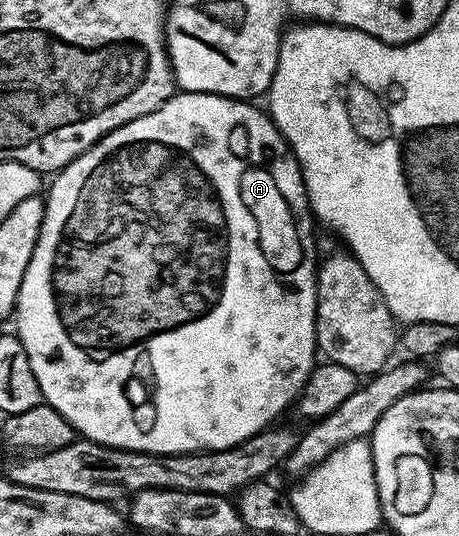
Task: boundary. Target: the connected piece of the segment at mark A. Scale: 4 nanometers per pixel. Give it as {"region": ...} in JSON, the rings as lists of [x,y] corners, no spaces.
{"region":[[[178,91],[178,92],[175,92],[175,94],[174,94],[174,96],[172,96],[172,97],[169,97],[169,98],[168,98],[168,100],[166,100],[166,101],[165,101],[165,102],[164,102],[164,104],[163,104],[163,105],[161,105],[161,107],[159,107],[159,109],[157,109],[157,110],[156,110],[156,111],[152,111],[152,112],[151,112],[151,113],[149,113],[149,114],[148,114],[148,115],[144,115],[144,116],[143,116],[143,117],[141,117],[141,118],[140,118],[140,119],[132,119],[132,120],[131,120],[131,121],[129,121],[129,122],[128,122],[128,123],[124,123],[124,124],[123,124],[123,125],[121,125],[121,126],[120,126],[120,127],[116,127],[116,128],[115,128],[115,129],[114,129],[114,130],[112,130],[112,131],[111,131],[111,133],[109,133],[109,134],[108,134],[108,135],[104,135],[104,136],[103,136],[103,137],[101,137],[101,138],[100,138],[100,140],[98,140],[98,142],[96,142],[96,144],[94,144],[94,145],[93,145],[93,147],[91,147],[91,149],[89,149],[89,150],[88,150],[88,151],[84,151],[84,152],[83,152],[83,153],[81,153],[81,154],[80,154],[80,156],[79,156],[79,157],[77,157],[77,158],[76,158],[76,159],[72,159],[72,163],[68,163],[68,164],[67,164],[67,165],[65,165],[65,166],[64,166],[64,168],[62,168],[62,169],[60,169],[60,170],[58,170],[58,172],[57,172],[57,174],[56,174],[56,176],[55,176],[55,177],[54,177],[54,178],[53,178],[53,180],[51,180],[51,181],[54,181],[54,182],[52,182],[52,183],[51,183],[51,185],[50,185],[50,194],[48,194],[48,195],[47,195],[47,194],[45,194],[45,197],[44,197],[44,200],[45,200],[45,203],[46,203],[46,214],[45,214],[45,215],[44,215],[44,219],[43,219],[43,220],[42,220],[42,226],[41,226],[41,227],[40,227],[40,235],[39,235],[39,236],[38,236],[38,242],[37,242],[37,243],[36,243],[36,247],[35,247],[35,248],[34,248],[34,250],[33,250],[33,251],[32,251],[32,259],[31,259],[31,260],[30,260],[30,262],[29,262],[29,263],[28,263],[28,267],[27,267],[27,268],[26,268],[26,270],[25,270],[25,271],[24,271],[24,279],[23,279],[23,280],[22,280],[22,286],[21,286],[21,287],[20,287],[20,291],[19,291],[19,292],[18,292],[18,304],[17,304],[17,306],[16,306],[16,318],[17,318],[17,317],[18,317],[18,329],[17,329],[17,328],[16,328],[16,335],[17,335],[17,336],[18,336],[18,337],[19,337],[19,338],[20,338],[20,339],[21,339],[21,340],[22,340],[22,342],[23,342],[23,343],[24,343],[24,351],[28,351],[28,363],[32,363],[32,375],[36,375],[36,383],[40,383],[40,391],[41,391],[41,392],[42,392],[42,400],[43,400],[43,402],[45,402],[45,404],[48,404],[48,405],[51,405],[51,406],[52,406],[52,407],[53,407],[53,409],[55,409],[55,410],[56,410],[56,411],[60,411],[60,415],[64,415],[64,419],[68,419],[68,423],[72,423],[72,427],[73,427],[73,428],[74,428],[74,431],[75,431],[75,434],[77,434],[77,436],[78,436],[78,437],[79,437],[79,438],[82,438],[82,439],[85,439],[85,440],[87,440],[87,441],[95,441],[95,442],[96,442],[96,443],[100,443],[100,444],[101,444],[101,445],[107,445],[107,446],[108,446],[108,447],[112,447],[112,448],[113,448],[113,449],[127,449],[127,450],[128,450],[128,451],[136,451],[136,452],[137,452],[137,453],[215,453],[215,452],[216,452],[216,451],[224,451],[224,450],[225,450],[225,449],[231,449],[231,448],[232,448],[232,447],[236,447],[236,446],[237,446],[237,445],[239,445],[239,444],[240,444],[240,443],[244,443],[244,439],[248,439],[248,438],[249,438],[249,437],[251,437],[251,436],[252,436],[252,435],[256,435],[256,434],[257,434],[257,433],[261,433],[261,432],[262,432],[262,430],[263,430],[263,429],[265,429],[265,428],[267,428],[267,427],[270,427],[270,426],[273,426],[273,425],[274,425],[274,424],[275,424],[275,422],[277,422],[277,421],[274,421],[274,420],[276,420],[276,419],[277,419],[277,417],[278,417],[278,416],[280,416],[280,415],[281,415],[281,413],[282,413],[282,412],[284,412],[284,411],[285,411],[285,409],[286,409],[286,408],[288,408],[288,407],[289,407],[289,405],[290,405],[290,408],[291,408],[291,406],[293,406],[293,405],[294,405],[294,404],[295,404],[295,402],[297,402],[297,400],[298,400],[298,394],[299,394],[299,393],[301,393],[301,392],[302,392],[302,388],[303,388],[303,387],[304,387],[304,383],[305,383],[305,382],[306,382],[306,381],[307,381],[307,379],[308,379],[308,378],[309,378],[309,377],[310,377],[310,370],[311,370],[311,369],[313,369],[313,368],[314,368],[314,366],[315,366],[315,364],[316,364],[316,342],[315,342],[315,340],[314,340],[314,312],[315,312],[315,311],[316,311],[316,303],[317,303],[317,302],[318,302],[318,283],[317,283],[317,280],[316,280],[316,260],[315,260],[315,261],[314,261],[314,225],[315,225],[315,226],[316,226],[316,221],[315,221],[315,218],[314,218],[314,217],[313,217],[313,216],[312,216],[312,214],[311,214],[311,211],[310,211],[310,201],[309,201],[309,199],[308,199],[308,198],[306,198],[306,184],[305,184],[305,183],[304,183],[304,179],[303,179],[303,178],[302,178],[302,172],[301,172],[301,171],[300,171],[300,167],[299,167],[299,166],[298,166],[298,161],[297,161],[297,159],[295,159],[295,157],[294,157],[294,153],[293,153],[293,151],[292,151],[292,150],[291,150],[291,149],[290,149],[290,147],[289,147],[289,145],[287,145],[287,144],[286,144],[286,140],[285,140],[285,139],[284,139],[284,138],[282,138],[282,132],[280,132],[280,130],[279,130],[279,129],[277,129],[277,127],[275,127],[275,126],[274,126],[274,121],[273,121],[273,120],[272,120],[272,118],[270,118],[270,114],[269,114],[269,112],[266,112],[266,111],[263,111],[263,110],[262,110],[262,113],[261,113],[261,111],[260,111],[260,110],[258,110],[258,109],[257,109],[257,107],[256,107],[256,106],[254,106],[254,103],[251,103],[251,102],[250,102],[250,101],[249,101],[249,100],[246,100],[246,99],[239,99],[239,98],[236,98],[236,97],[222,97],[222,96],[221,96],[221,95],[220,95],[220,94],[218,94],[218,93],[187,93],[187,92],[185,92],[185,91]]]}

